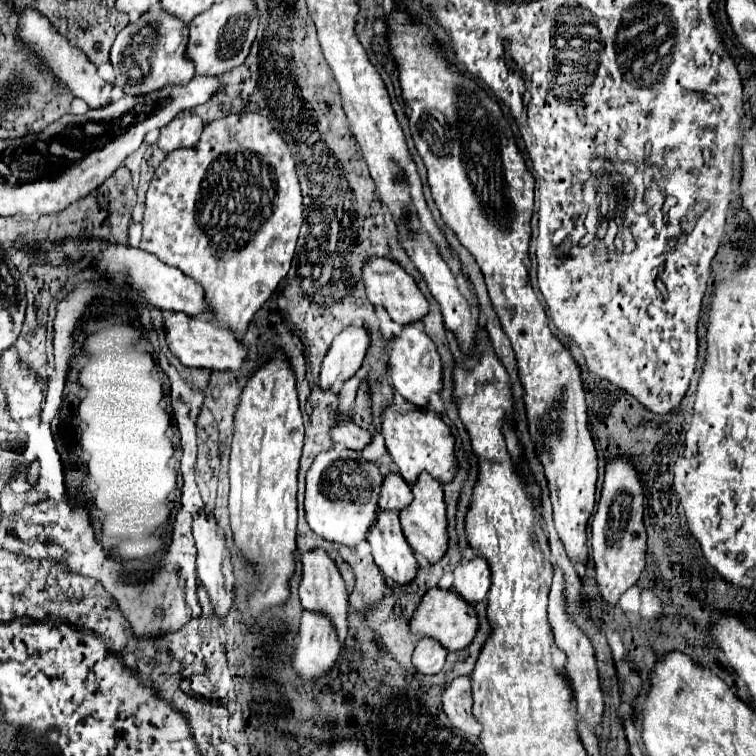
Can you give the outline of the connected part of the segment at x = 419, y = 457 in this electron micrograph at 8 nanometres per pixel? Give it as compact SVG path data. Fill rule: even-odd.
M396 399L392 407L386 407L382 421L382 435L386 439L386 449L400 469L400 475L408 485L416 483L416 477L426 471L438 483L452 483L456 477L456 455L454 455L454 435L448 425L430 409L416 409L404 399Z

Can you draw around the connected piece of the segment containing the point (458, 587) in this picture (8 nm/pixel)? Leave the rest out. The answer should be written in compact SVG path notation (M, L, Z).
M476 557L454 569L454 591L472 603L480 603L490 589L490 567L484 557Z

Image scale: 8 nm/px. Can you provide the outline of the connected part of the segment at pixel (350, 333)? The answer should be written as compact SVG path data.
M350 325L334 337L320 369L322 389L338 389L362 365L370 347L370 335L364 325Z

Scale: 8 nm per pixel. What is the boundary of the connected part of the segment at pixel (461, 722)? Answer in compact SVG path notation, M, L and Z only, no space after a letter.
M458 677L444 689L442 709L456 729L470 735L480 735L480 723L472 715L472 691L468 677Z

